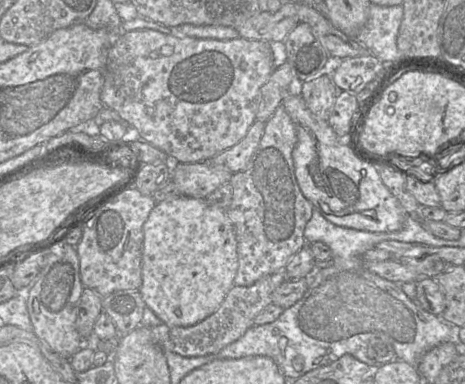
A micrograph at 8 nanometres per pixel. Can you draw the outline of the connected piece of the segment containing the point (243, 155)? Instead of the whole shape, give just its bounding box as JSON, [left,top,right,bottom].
[204,121,265,173]

